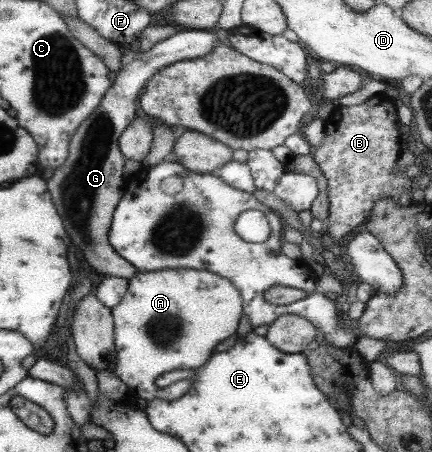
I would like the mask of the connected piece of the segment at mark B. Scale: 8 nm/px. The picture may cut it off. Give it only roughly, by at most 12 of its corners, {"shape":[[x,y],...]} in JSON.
{"shape":[[389,94],[335,109],[313,158],[335,243],[414,180]]}

